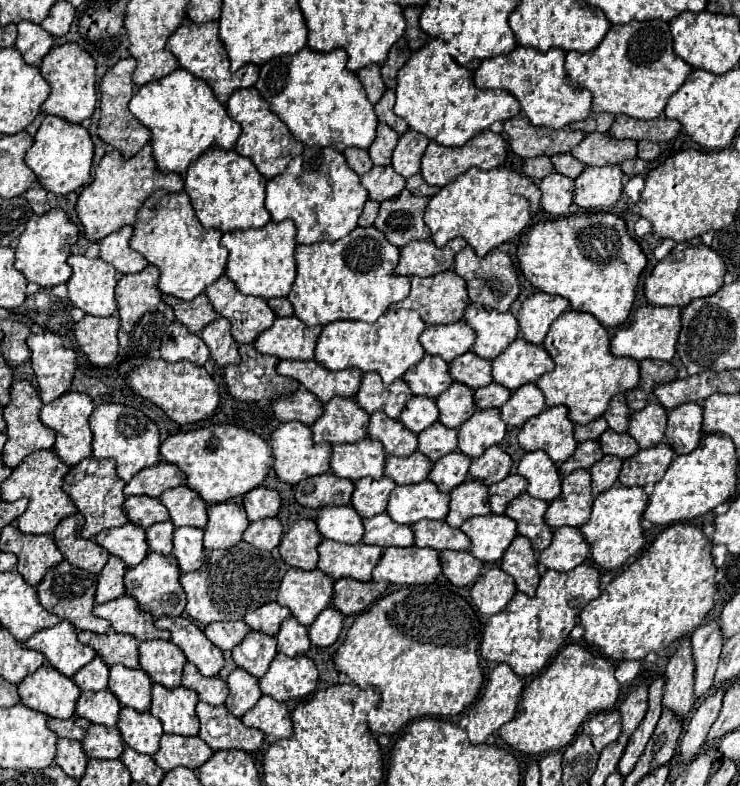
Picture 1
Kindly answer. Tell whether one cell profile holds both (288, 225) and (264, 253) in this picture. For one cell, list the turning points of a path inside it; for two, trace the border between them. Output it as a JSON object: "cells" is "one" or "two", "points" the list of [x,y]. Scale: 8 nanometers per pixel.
{"cells":"one","points":[[282,245],[265,253]]}

